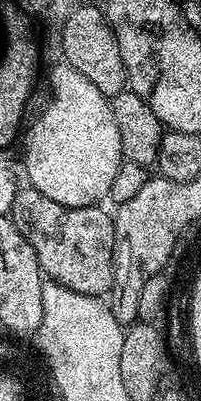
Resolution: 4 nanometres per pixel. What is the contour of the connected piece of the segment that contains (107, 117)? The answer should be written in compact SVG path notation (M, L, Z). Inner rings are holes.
M68 63L60 64L50 71L49 79L47 73L47 100L38 112L42 113L34 119L29 134L28 129L24 134L25 173L29 176L28 184L47 195L47 199L55 199L55 203L63 203L67 207L87 207L104 202L109 196L115 171L119 171L123 160L119 127L115 127L110 98L101 93L87 75L79 75L79 71Z

